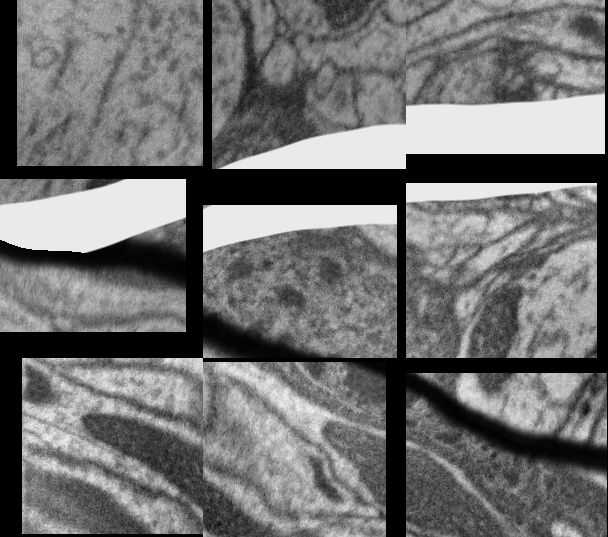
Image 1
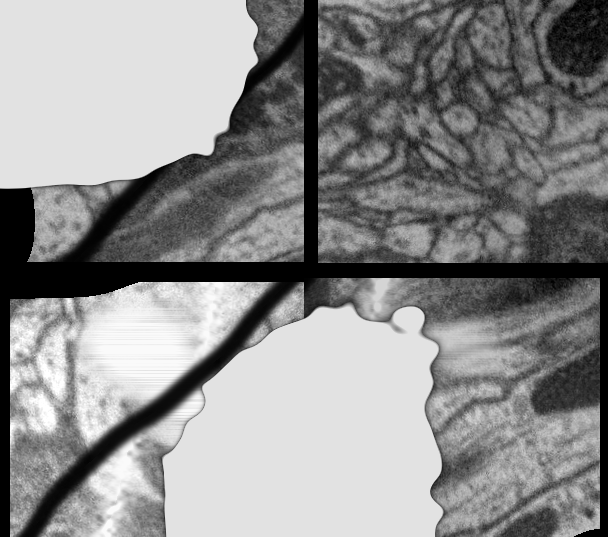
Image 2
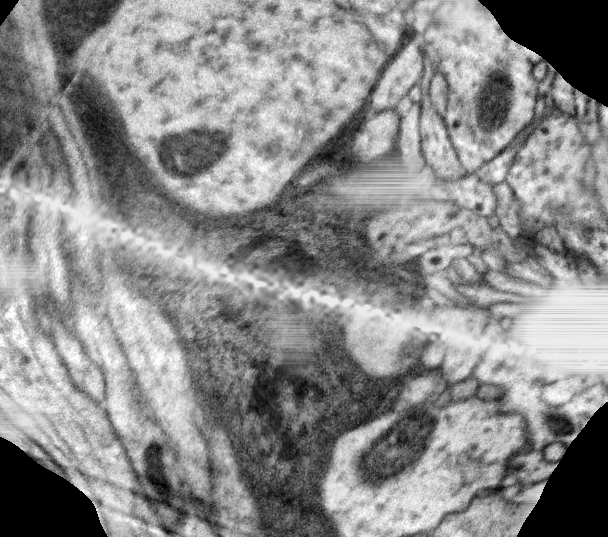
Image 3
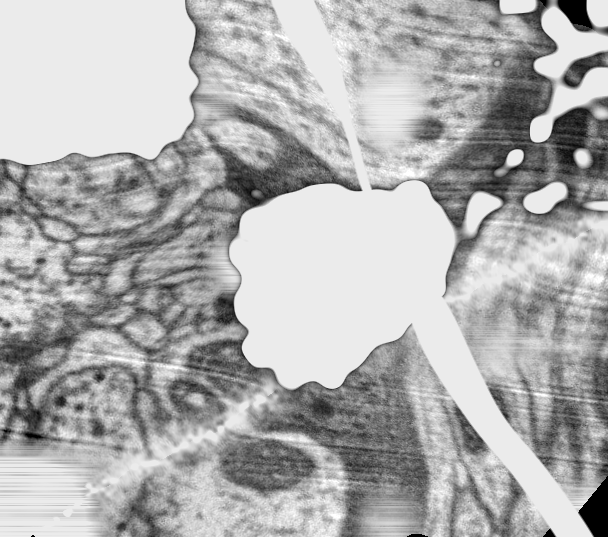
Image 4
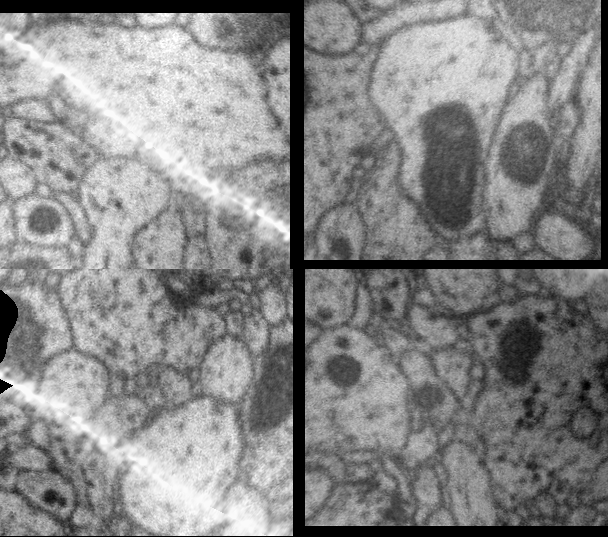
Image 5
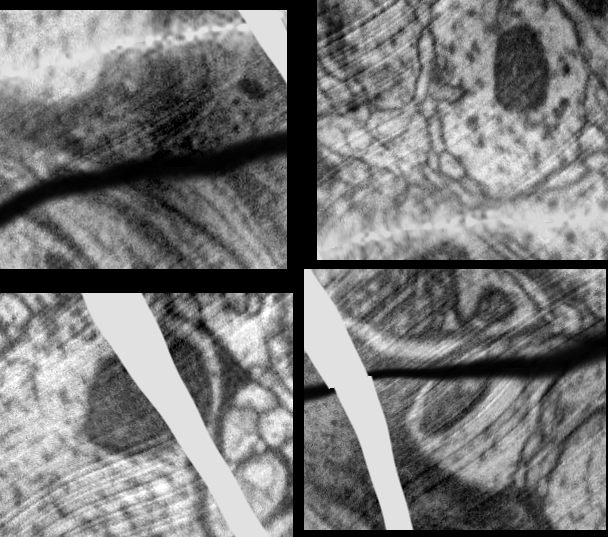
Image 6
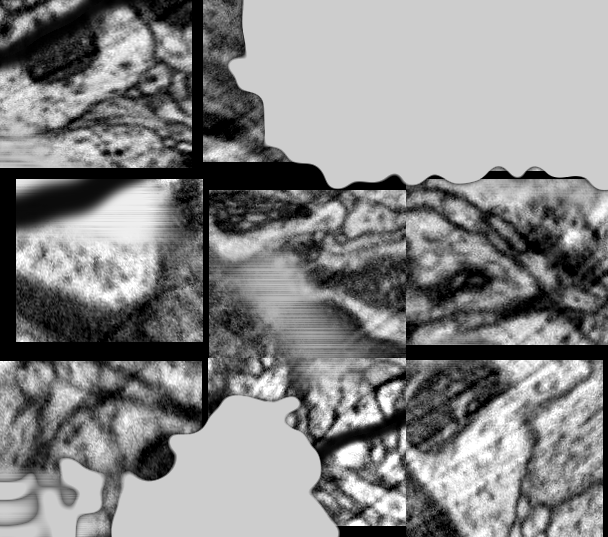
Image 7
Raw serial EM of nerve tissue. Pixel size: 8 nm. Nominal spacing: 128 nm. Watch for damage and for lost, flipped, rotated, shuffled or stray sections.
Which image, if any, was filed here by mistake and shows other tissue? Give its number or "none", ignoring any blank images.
5

